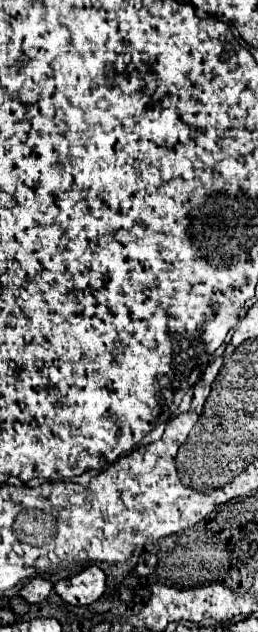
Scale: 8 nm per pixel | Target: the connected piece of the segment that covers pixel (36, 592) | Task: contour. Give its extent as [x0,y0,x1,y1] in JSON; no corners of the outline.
[19,578,53,604]

